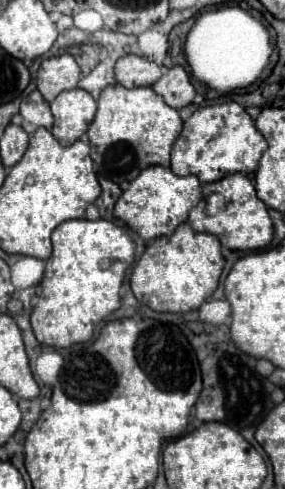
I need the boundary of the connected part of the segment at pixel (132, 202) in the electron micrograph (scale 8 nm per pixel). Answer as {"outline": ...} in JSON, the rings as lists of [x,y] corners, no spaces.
{"outline":[[[153,165],[143,169],[131,183],[129,189],[123,191],[119,201],[115,203],[115,217],[125,221],[141,239],[157,239],[163,235],[171,235],[181,223],[187,221],[189,211],[201,201],[201,183],[195,175],[179,177],[173,175],[171,169],[161,165]]]}

